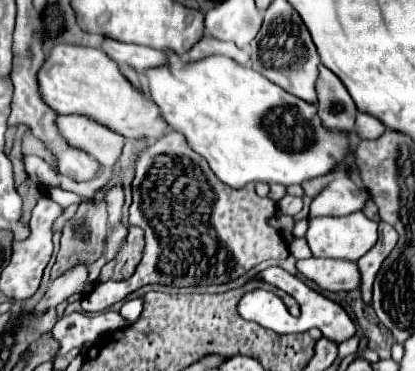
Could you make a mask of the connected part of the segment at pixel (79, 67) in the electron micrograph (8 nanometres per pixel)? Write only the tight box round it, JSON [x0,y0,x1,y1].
[36,45,170,139]

